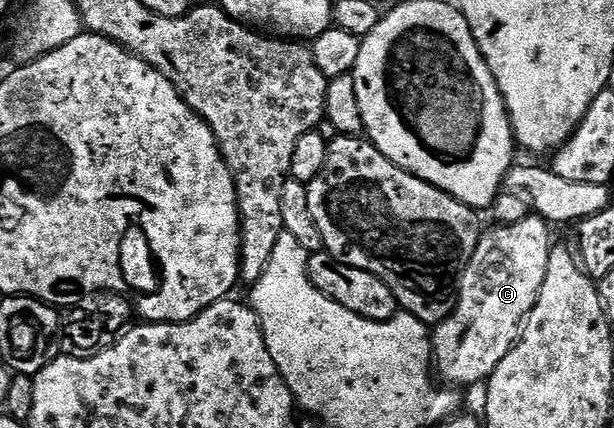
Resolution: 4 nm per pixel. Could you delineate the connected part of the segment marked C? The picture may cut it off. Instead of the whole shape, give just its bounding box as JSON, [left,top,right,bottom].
[431,214,554,386]

